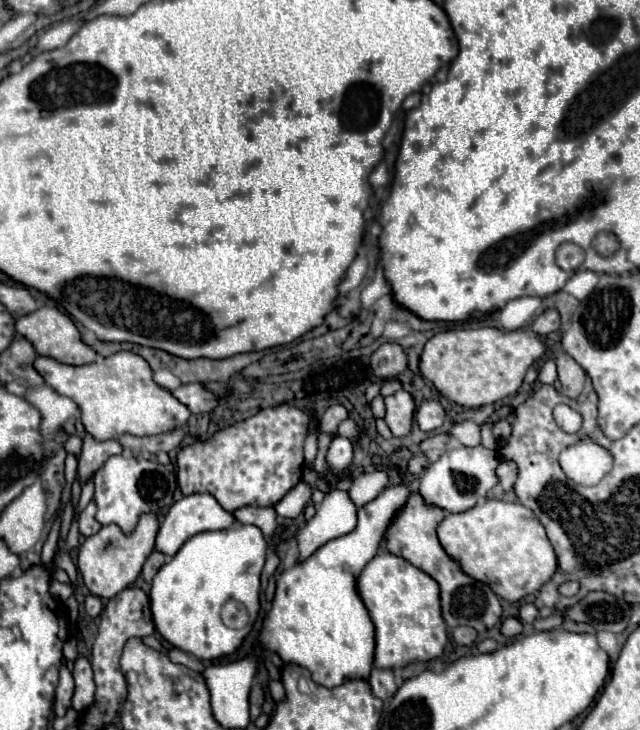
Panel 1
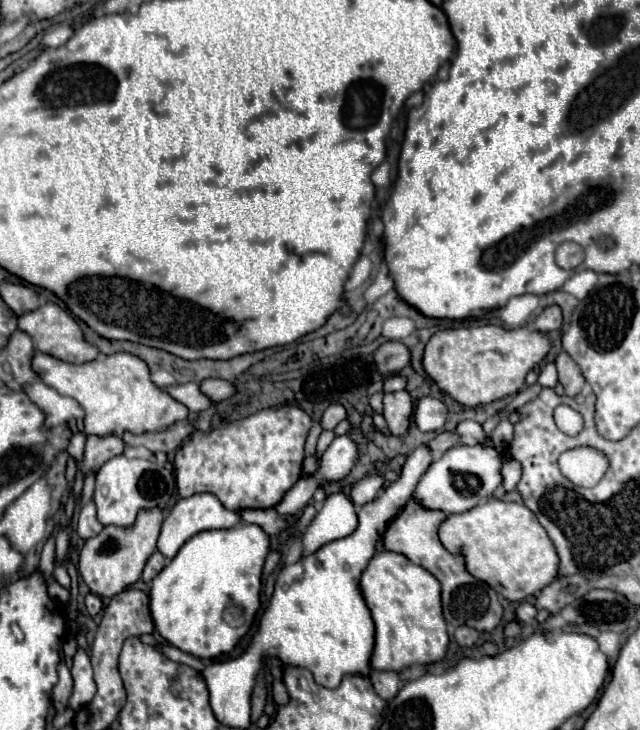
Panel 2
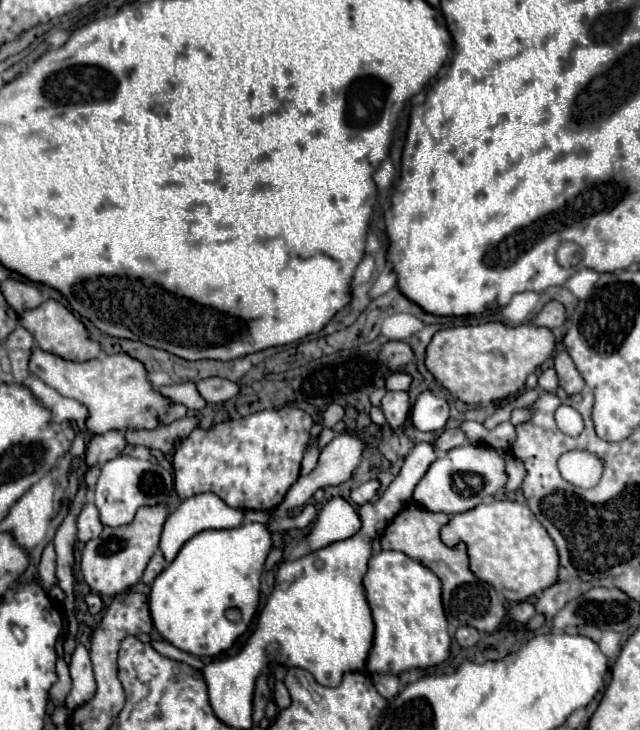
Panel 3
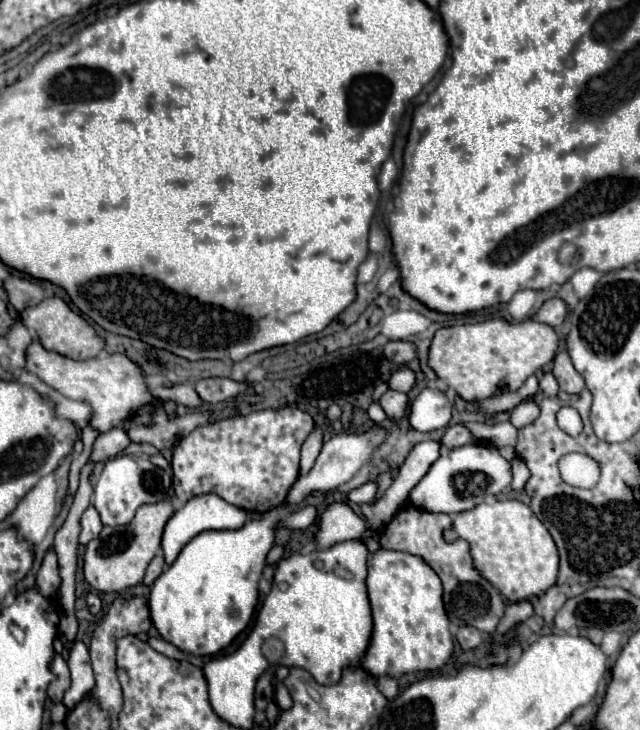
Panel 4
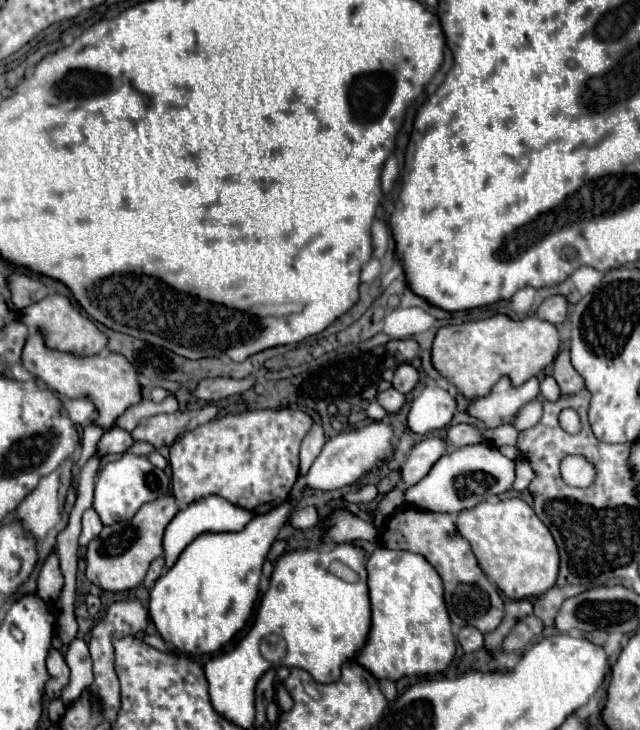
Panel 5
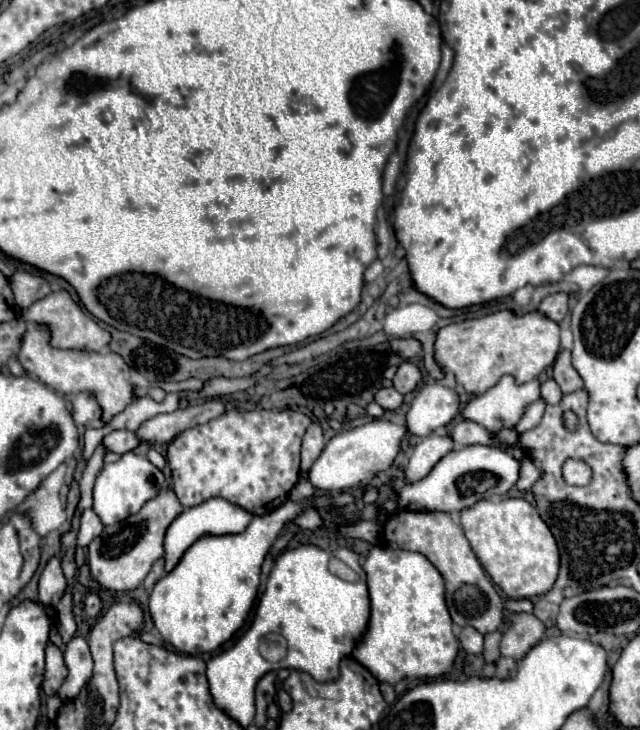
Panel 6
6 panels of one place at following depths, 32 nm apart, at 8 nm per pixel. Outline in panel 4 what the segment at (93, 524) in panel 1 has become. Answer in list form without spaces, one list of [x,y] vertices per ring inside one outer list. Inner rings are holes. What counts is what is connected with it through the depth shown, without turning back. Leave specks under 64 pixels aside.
[[[90,504],[82,518],[80,518],[80,526],[82,526],[82,532],[80,532],[80,544],[88,544],[88,540],[96,538],[100,532],[102,532],[102,522],[100,522],[100,514],[98,510]]]

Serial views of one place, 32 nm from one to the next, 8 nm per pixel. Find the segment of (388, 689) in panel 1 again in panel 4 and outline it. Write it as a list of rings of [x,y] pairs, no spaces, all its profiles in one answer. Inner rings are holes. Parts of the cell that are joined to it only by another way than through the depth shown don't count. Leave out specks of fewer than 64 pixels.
[[[378,676],[376,678],[376,686],[378,690],[388,698],[388,700],[394,700],[398,696],[398,680],[392,678],[392,676]]]

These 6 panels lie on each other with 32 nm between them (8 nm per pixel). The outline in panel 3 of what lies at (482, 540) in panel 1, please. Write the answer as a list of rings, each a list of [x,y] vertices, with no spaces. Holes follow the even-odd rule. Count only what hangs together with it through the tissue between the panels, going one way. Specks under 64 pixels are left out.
[[[508,500],[482,502],[468,512],[452,516],[450,522],[442,526],[440,538],[448,548],[454,548],[460,542],[464,542],[468,558],[470,558],[470,570],[480,580],[494,586],[496,592],[500,592],[510,602],[522,602],[522,600],[534,596],[536,592],[548,588],[550,584],[554,584],[558,580],[558,552],[556,552],[556,546],[554,546],[552,538],[548,536],[548,532],[544,530],[544,526],[536,520],[536,516],[530,512],[530,508],[526,504],[508,502]]]

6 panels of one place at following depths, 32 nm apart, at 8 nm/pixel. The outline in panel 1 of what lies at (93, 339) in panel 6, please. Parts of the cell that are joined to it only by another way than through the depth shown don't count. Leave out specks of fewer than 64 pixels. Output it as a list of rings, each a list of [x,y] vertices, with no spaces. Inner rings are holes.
[[[44,306],[28,316],[22,316],[16,322],[16,334],[24,336],[34,346],[34,352],[38,356],[48,356],[48,358],[54,358],[68,366],[84,366],[84,364],[92,364],[96,360],[96,352],[80,340],[80,332],[74,326],[74,322],[66,314],[62,314],[60,310],[50,308],[50,306]]]

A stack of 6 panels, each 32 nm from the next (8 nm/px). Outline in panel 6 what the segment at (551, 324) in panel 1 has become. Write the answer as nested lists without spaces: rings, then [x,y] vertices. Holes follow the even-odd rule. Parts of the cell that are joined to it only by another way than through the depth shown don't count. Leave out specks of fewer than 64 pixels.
[[[550,294],[540,302],[538,312],[552,322],[560,324],[568,314],[568,294]]]

